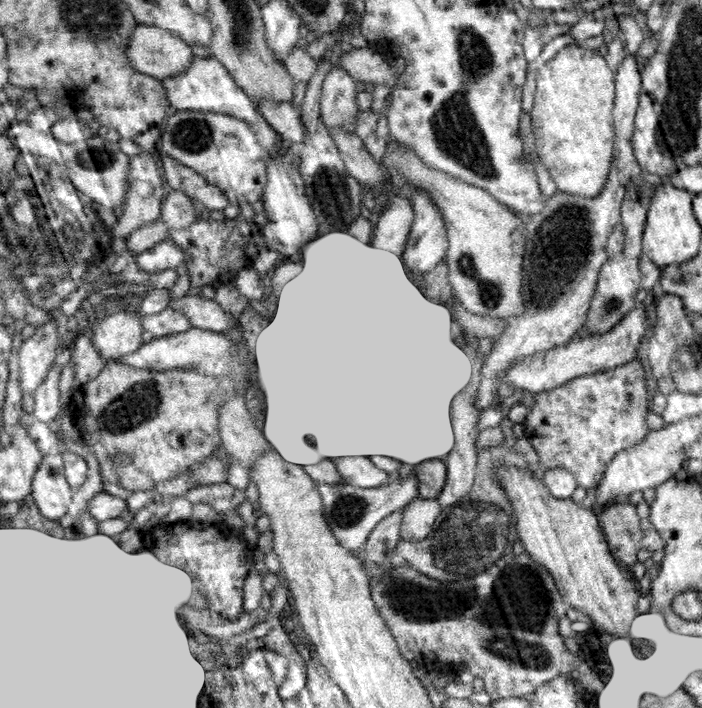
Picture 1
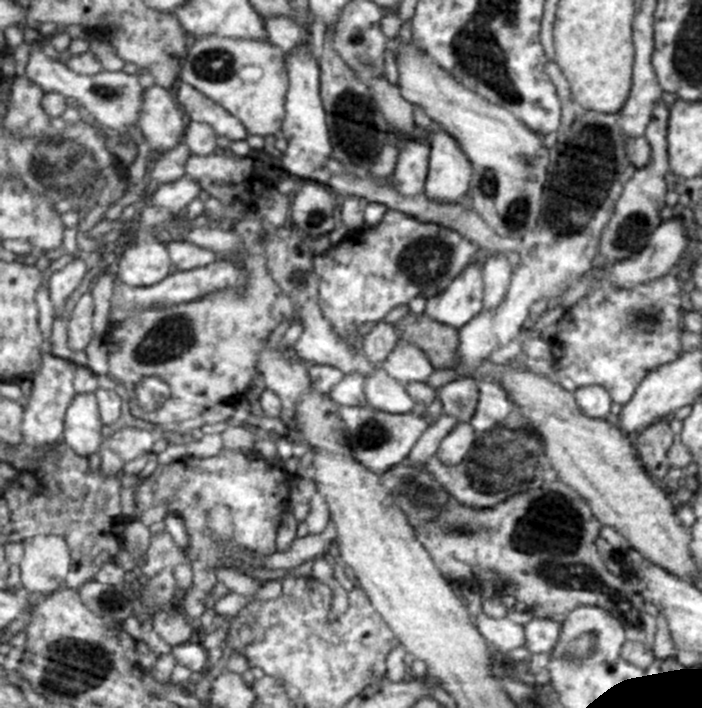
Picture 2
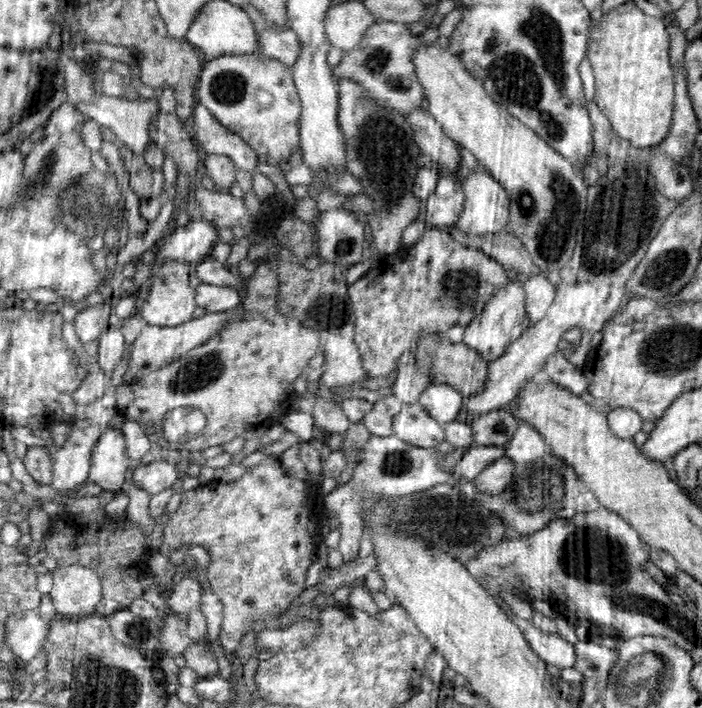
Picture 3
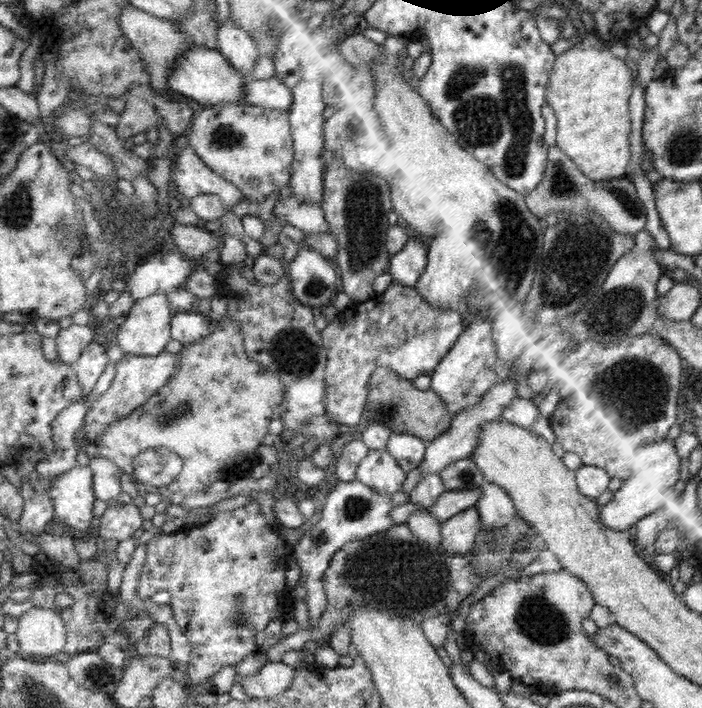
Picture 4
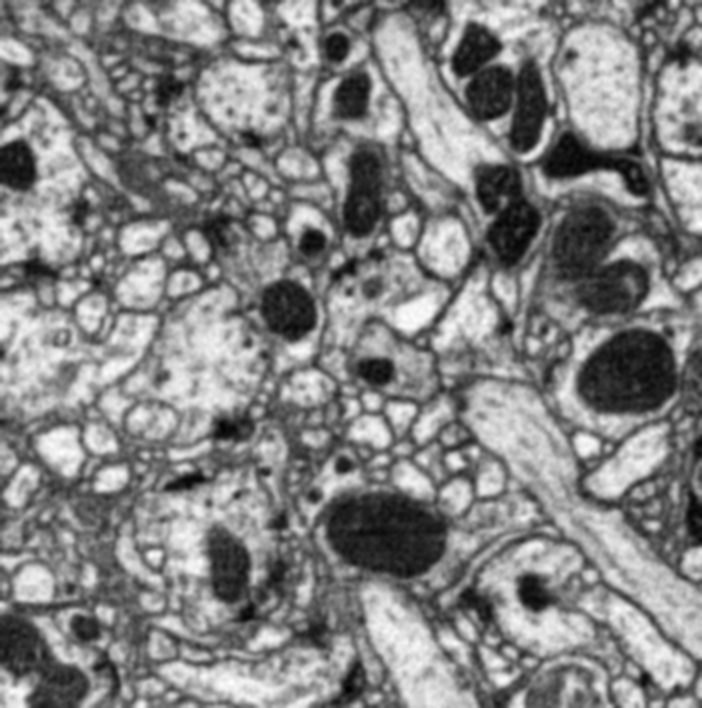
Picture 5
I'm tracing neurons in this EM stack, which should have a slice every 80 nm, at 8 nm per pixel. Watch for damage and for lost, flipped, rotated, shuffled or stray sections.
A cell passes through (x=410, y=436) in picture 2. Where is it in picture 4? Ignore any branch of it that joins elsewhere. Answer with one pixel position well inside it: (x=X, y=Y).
(x=352, y=511)

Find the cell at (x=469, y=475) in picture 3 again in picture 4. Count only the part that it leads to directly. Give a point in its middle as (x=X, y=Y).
(x=453, y=503)

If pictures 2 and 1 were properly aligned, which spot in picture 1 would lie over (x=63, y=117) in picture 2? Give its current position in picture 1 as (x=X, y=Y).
(x=41, y=180)

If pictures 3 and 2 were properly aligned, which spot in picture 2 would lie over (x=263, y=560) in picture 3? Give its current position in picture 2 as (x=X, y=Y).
(x=233, y=529)

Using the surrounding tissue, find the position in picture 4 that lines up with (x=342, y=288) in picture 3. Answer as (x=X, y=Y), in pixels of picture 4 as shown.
(x=311, y=331)

